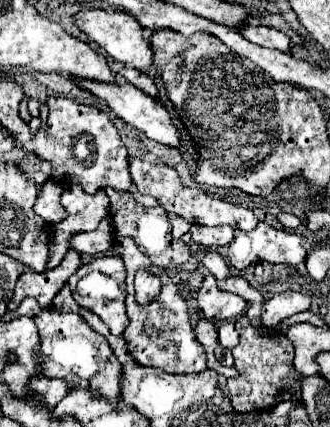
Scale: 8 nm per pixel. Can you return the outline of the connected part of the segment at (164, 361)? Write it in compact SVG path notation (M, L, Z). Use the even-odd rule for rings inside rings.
M119 237L115 241L115 247L127 267L127 301L125 301L125 305L127 305L129 325L123 331L123 339L127 343L129 353L135 357L135 361L139 365L167 369L167 373L187 375L187 373L205 371L207 355L205 355L203 345L195 339L195 333L193 333L193 327L189 321L189 313L187 313L187 301L181 295L179 287L171 281L171 277L163 269L153 267L153 265L147 267L147 257L137 249L135 241L131 241L129 237ZM137 269L147 269L147 271L159 275L163 281L163 291L161 291L159 299L149 303L145 309L135 305L135 297L133 297L133 277L135 277Z

